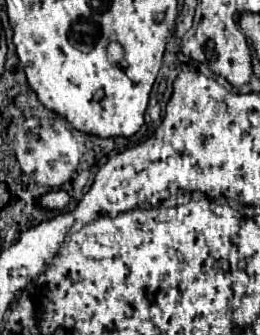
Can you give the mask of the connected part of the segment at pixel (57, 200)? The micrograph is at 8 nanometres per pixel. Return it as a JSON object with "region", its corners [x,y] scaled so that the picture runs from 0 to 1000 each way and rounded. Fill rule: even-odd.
{"region":[[[200,567],[154,591],[154,615],[192,621],[192,627],[238,627],[262,609],[262,597],[269,585],[246,567]]]}

